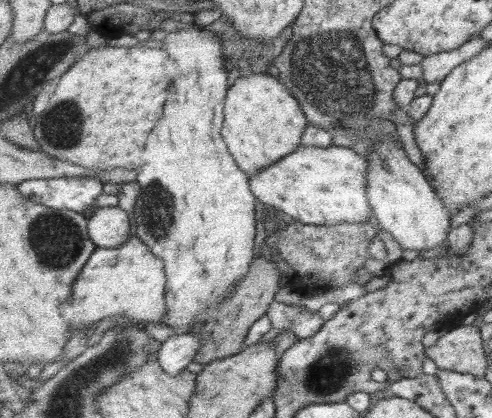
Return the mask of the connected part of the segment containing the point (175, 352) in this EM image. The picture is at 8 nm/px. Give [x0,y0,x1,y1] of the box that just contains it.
[159,333,201,377]

